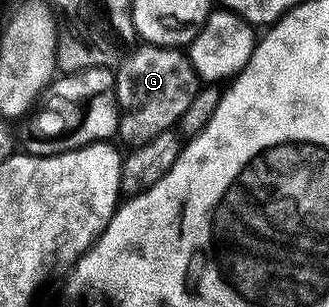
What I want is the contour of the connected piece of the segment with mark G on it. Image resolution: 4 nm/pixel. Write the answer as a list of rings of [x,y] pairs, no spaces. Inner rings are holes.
[[[138,45],[132,53],[121,59],[115,70],[115,77],[119,111],[116,137],[122,138],[129,148],[147,144],[147,140],[155,140],[155,136],[173,130],[177,121],[183,116],[183,112],[187,112],[191,100],[195,100],[199,89],[199,79],[195,68],[189,62],[188,53],[171,46]]]

